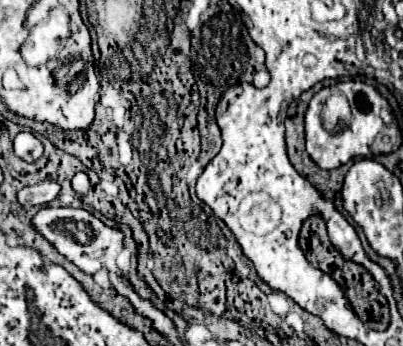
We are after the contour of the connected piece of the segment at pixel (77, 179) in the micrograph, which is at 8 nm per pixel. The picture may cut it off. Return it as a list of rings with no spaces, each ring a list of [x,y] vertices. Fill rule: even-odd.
[[[76,173],[72,177],[72,189],[80,195],[86,195],[88,193],[88,175],[86,173]]]

